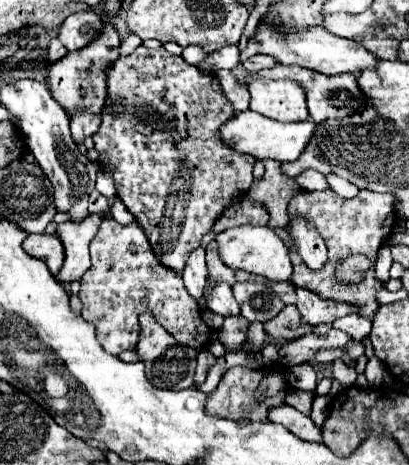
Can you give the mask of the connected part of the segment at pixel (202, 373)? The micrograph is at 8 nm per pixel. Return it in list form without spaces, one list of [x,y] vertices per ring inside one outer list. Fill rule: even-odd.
[[[201,350],[199,352],[199,356],[197,356],[197,374],[195,374],[195,388],[199,388],[203,382],[205,382],[205,378],[207,378],[207,372],[209,372],[209,368],[215,364],[215,356],[213,354],[209,354],[209,352],[205,352],[205,350]]]

